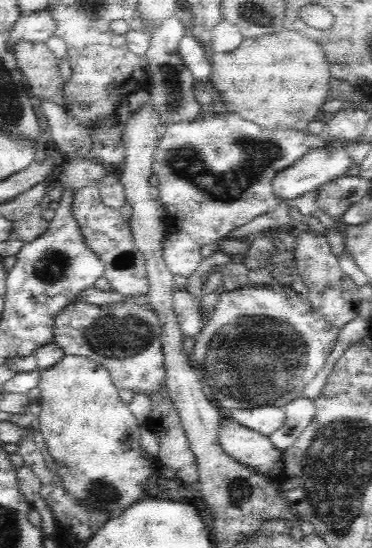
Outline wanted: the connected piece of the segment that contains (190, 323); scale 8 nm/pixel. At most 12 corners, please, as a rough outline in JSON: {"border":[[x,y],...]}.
{"border":[[183,286],[173,303],[182,333],[195,339],[207,311],[197,292]]}

